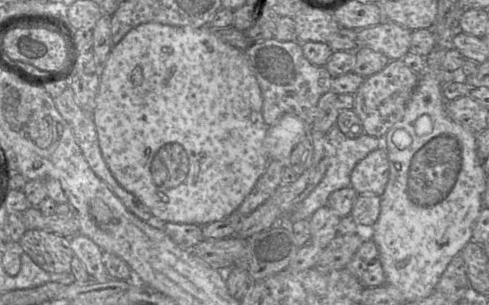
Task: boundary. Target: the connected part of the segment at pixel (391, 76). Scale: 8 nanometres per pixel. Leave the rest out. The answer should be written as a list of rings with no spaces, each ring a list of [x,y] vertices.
[[[403,59],[391,60],[380,72],[364,79],[355,96],[354,111],[361,119],[365,133],[374,137],[384,137],[399,122],[417,88],[420,76],[409,68]]]

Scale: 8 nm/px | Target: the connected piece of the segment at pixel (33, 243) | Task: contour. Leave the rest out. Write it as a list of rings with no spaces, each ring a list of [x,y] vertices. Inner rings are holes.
[[[28,229],[18,244],[32,261],[49,273],[70,273],[73,252],[69,239],[44,230]]]

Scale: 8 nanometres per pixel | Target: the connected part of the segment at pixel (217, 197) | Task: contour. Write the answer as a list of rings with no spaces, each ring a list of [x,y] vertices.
[[[157,22],[140,24],[113,46],[103,67],[99,69],[99,80],[96,106],[91,117],[96,127],[102,158],[118,184],[147,207],[157,221],[204,226],[222,220],[239,208],[265,172],[268,155],[264,149],[264,139],[269,126],[262,114],[261,89],[245,51],[222,41],[209,26],[177,27]]]

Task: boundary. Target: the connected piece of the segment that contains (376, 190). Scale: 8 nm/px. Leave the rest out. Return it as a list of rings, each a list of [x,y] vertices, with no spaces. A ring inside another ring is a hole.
[[[379,147],[356,164],[351,174],[351,186],[358,194],[381,196],[389,173],[387,152]]]

